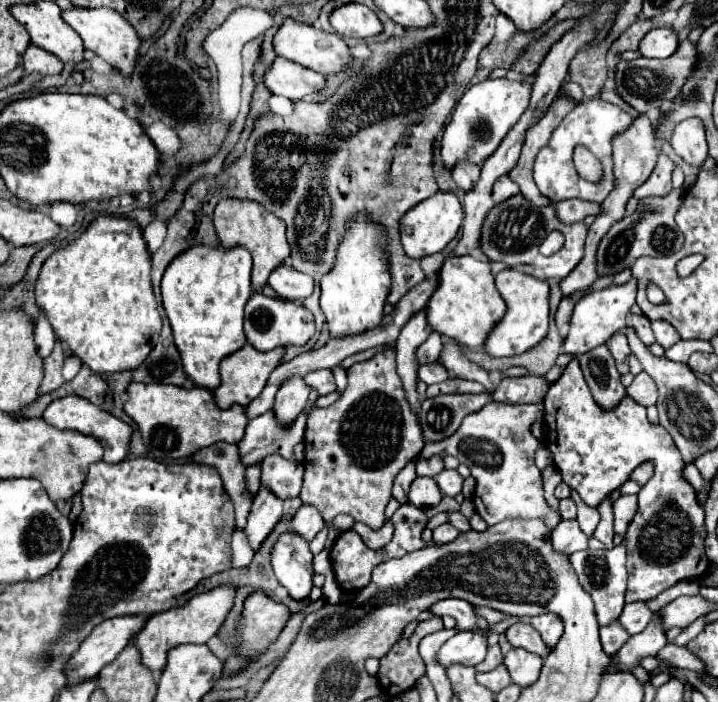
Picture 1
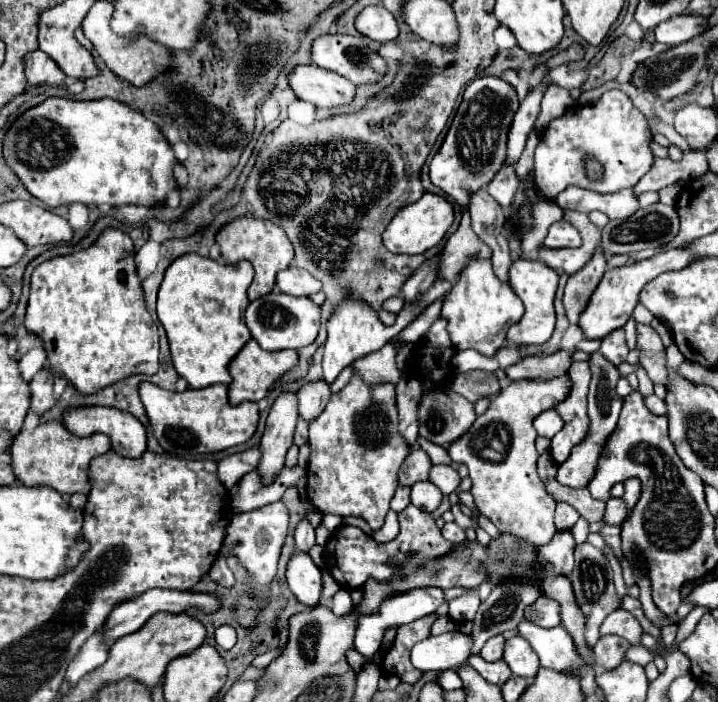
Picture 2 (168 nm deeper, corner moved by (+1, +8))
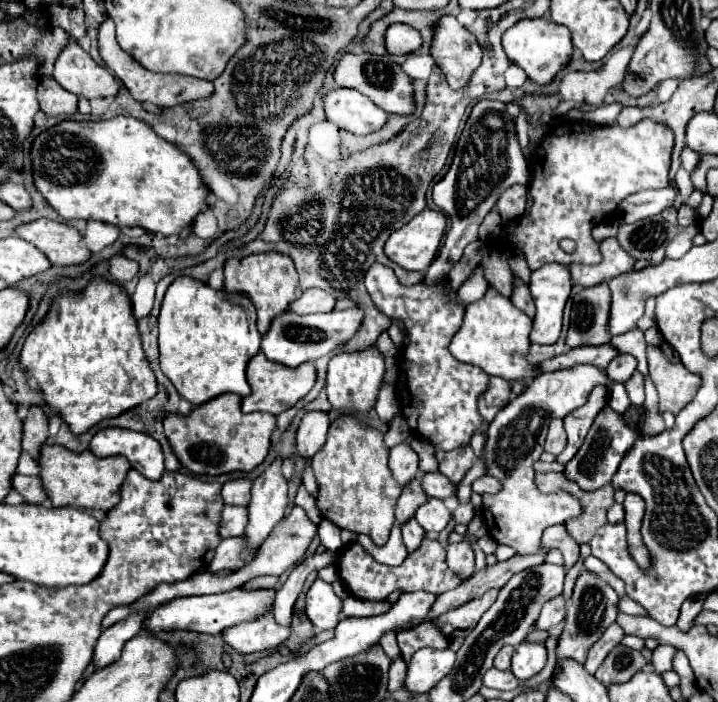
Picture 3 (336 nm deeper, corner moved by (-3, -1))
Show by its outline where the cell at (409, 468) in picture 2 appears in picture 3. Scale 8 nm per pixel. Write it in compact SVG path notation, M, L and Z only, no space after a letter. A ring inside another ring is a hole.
M416 476L414 482L410 482L408 486L404 486L402 490L402 496L398 498L398 504L396 504L396 522L402 524L406 522L406 518L412 518L416 508L426 502L428 496L426 492L422 490L422 478Z

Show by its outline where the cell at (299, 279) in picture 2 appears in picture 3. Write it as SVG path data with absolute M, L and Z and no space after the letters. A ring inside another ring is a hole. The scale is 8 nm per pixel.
M320 288L304 290L292 304L290 310L296 314L312 314L312 312L330 312L334 308L334 296Z

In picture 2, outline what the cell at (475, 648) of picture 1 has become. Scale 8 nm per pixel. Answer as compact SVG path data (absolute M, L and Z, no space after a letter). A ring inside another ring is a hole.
M460 631L428 637L412 647L412 665L426 671L446 671L462 665L470 657L472 639Z

